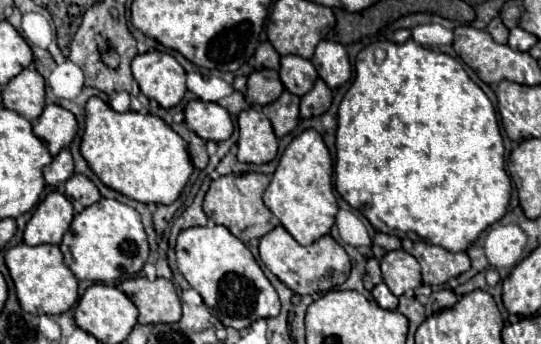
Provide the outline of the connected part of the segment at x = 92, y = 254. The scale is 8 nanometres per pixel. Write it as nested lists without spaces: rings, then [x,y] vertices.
[[[100,199],[96,205],[90,205],[82,213],[74,215],[60,249],[68,267],[78,279],[96,283],[134,277],[138,271],[142,271],[148,259],[148,241],[138,211],[116,199]]]

